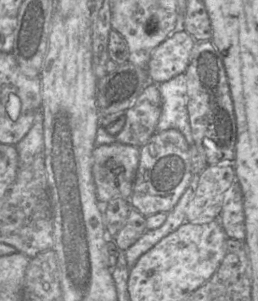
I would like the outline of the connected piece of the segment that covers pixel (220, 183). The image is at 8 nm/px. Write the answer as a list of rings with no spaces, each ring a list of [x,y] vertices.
[[[208,165],[195,177],[195,193],[186,210],[186,221],[191,223],[218,220],[227,192],[236,182],[232,165]]]

